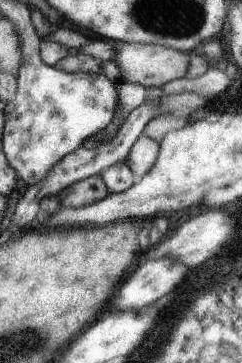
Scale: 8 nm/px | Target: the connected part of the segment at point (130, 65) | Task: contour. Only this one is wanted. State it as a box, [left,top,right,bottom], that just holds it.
[115,43,193,87]

